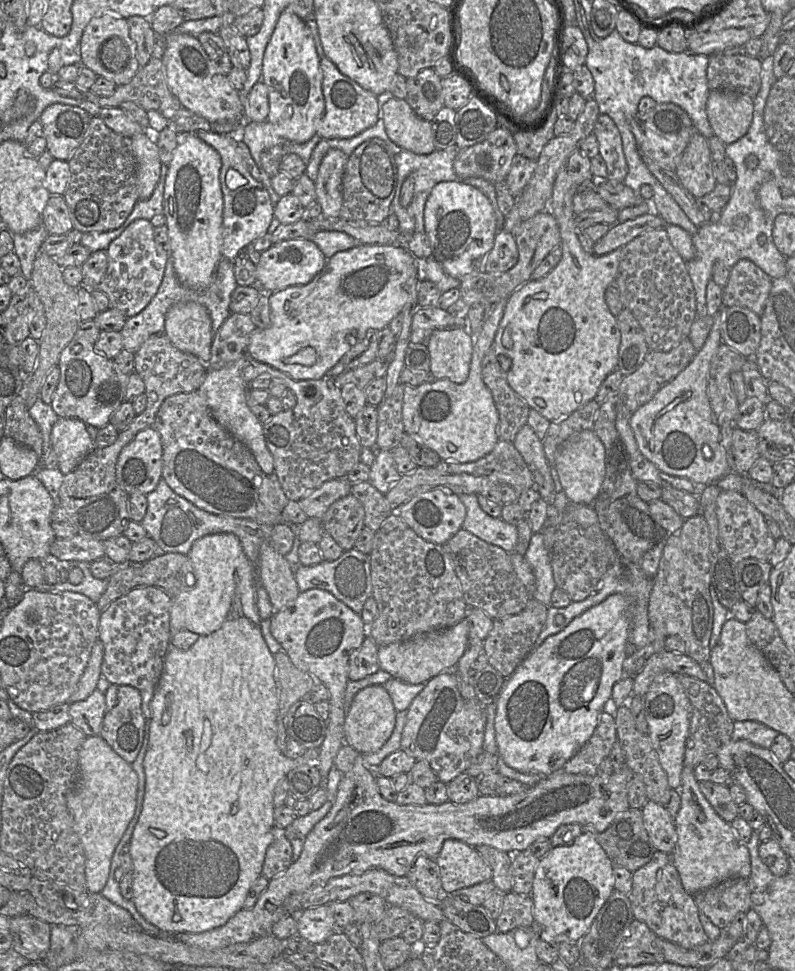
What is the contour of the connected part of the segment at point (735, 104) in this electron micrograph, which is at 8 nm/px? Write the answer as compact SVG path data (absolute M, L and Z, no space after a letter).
M710 90L706 113L714 135L728 145L747 133L752 122L753 99L733 92Z

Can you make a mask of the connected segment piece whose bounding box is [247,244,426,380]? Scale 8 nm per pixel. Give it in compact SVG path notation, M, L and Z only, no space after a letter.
M359 244L349 250L340 251L327 259L325 267L314 279L305 285L287 287L284 290L276 291L269 296L271 308L271 324L266 329L255 328L251 334L247 347L247 353L253 359L277 368L294 380L320 379L328 375L329 370L351 349L351 347L361 340L368 329L381 330L388 327L391 320L403 310L408 301L408 281L414 274L417 274L418 281L426 280L423 278L420 261L412 253L400 246L384 246L378 244Z

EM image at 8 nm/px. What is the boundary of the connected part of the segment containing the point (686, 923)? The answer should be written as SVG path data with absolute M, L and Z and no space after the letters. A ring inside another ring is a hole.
M657 850L647 864L632 872L632 889L627 896L634 918L644 922L657 936L685 949L709 941L698 916L699 909L693 896L683 888L671 854Z

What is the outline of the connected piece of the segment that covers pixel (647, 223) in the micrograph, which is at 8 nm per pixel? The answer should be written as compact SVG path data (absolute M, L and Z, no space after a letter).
M647 213L623 223L616 222L594 244L594 255L601 256L622 248L639 235L654 229L664 229L667 223L656 213Z

